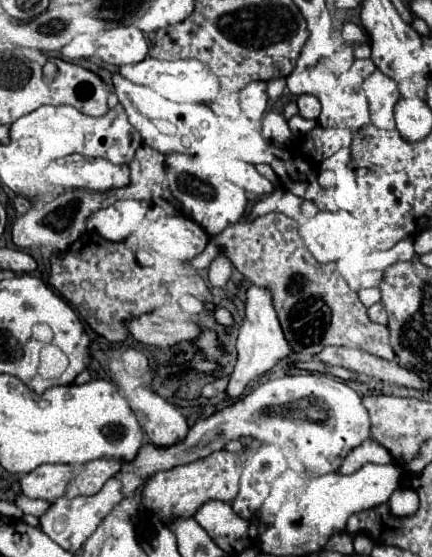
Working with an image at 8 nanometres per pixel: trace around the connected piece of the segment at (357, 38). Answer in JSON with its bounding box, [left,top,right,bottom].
[343,21,369,43]

